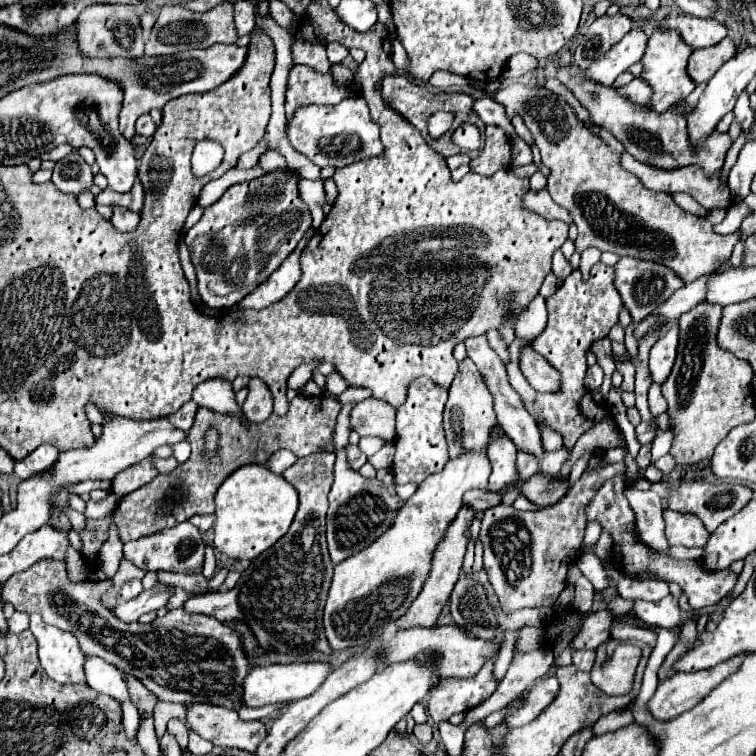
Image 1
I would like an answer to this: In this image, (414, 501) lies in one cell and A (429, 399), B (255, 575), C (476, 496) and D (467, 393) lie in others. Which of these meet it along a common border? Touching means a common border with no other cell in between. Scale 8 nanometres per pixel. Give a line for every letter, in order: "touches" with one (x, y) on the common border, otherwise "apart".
A: touches (435, 472)
B: touches (323, 610)
C: touches (472, 489)
D: touches (467, 452)

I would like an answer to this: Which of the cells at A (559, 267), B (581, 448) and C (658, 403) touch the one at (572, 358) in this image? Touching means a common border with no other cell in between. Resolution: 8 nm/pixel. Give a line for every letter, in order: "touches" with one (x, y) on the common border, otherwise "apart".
A: touches (568, 275)
B: touches (589, 429)
C: apart

